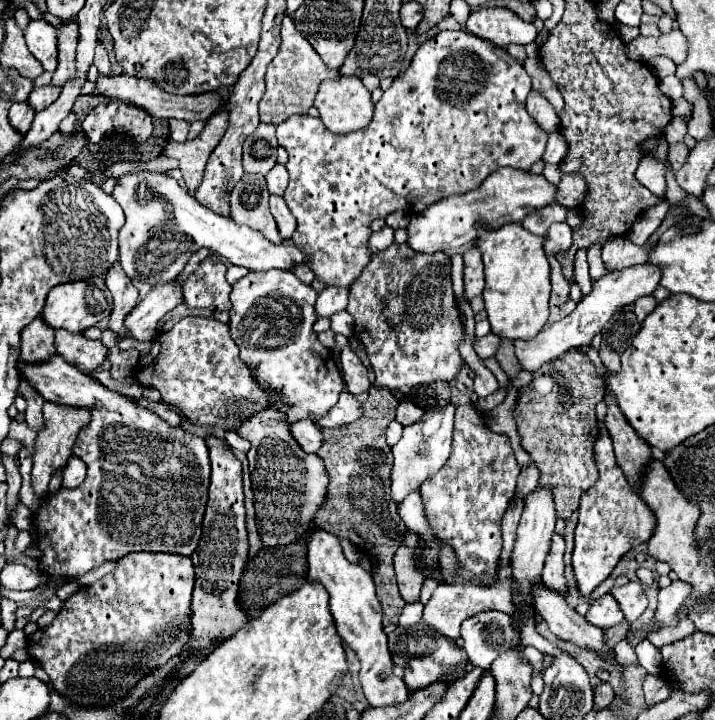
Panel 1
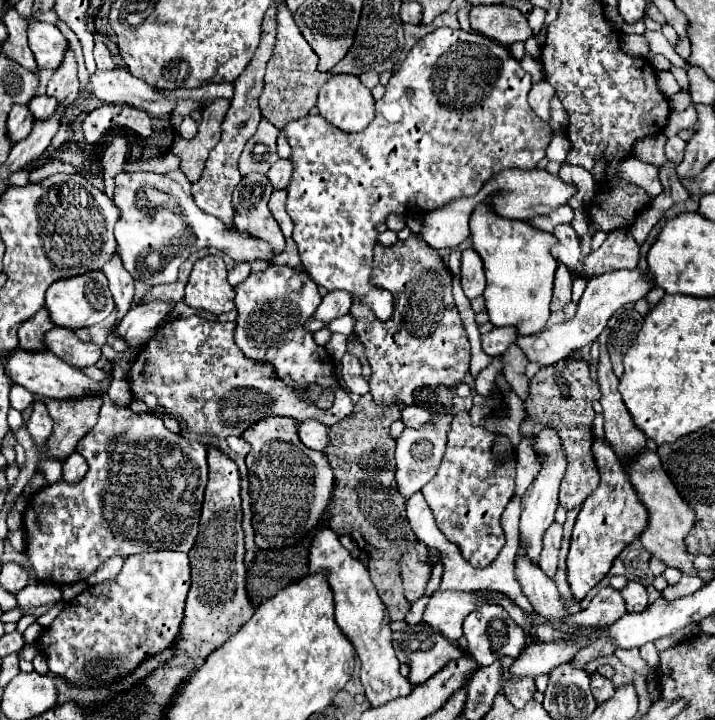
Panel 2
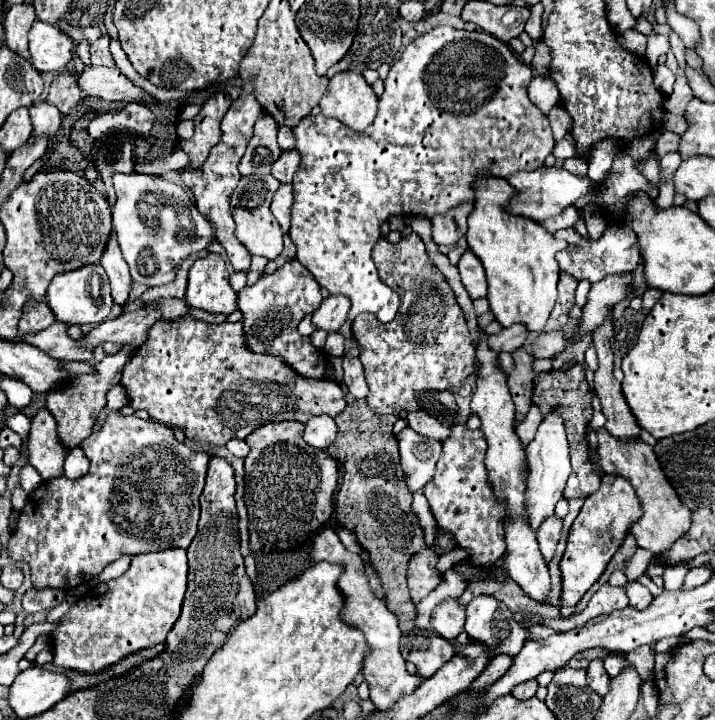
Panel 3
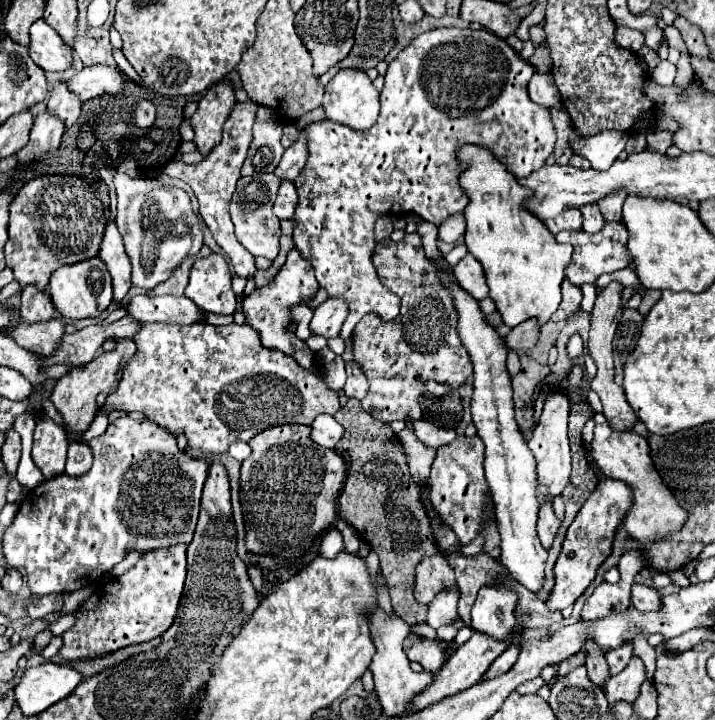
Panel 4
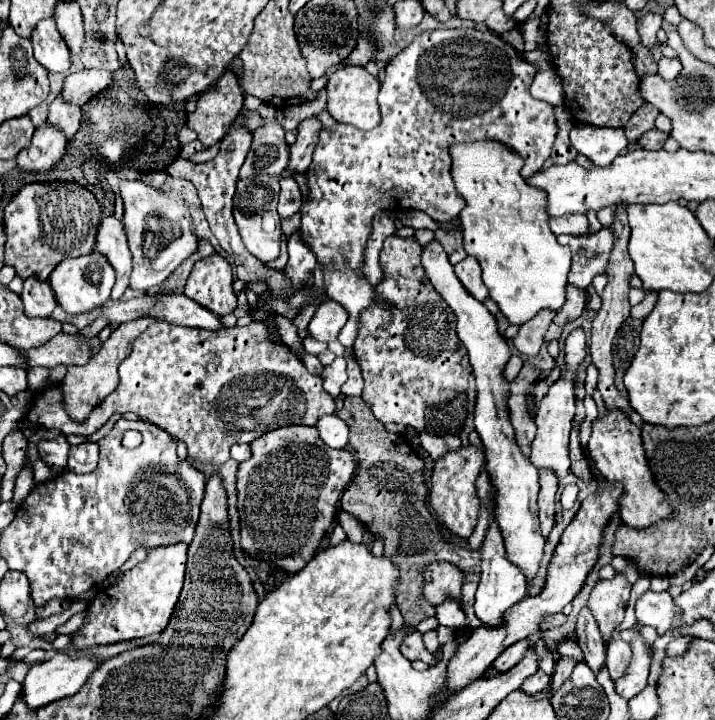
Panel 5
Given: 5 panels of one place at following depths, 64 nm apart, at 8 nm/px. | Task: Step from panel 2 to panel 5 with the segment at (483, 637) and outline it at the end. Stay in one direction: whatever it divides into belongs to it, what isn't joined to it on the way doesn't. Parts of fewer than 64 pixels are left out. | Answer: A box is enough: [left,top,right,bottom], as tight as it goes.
[474,518,526,628]

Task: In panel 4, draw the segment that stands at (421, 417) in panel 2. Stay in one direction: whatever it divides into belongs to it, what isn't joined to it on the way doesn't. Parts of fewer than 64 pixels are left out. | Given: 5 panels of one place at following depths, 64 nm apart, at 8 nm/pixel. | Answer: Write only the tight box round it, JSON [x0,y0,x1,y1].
[412,418,456,448]

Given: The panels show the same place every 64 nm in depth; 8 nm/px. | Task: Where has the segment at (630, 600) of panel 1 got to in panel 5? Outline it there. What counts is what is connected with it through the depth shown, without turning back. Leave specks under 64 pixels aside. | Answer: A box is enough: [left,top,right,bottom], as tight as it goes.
[636,592,676,636]

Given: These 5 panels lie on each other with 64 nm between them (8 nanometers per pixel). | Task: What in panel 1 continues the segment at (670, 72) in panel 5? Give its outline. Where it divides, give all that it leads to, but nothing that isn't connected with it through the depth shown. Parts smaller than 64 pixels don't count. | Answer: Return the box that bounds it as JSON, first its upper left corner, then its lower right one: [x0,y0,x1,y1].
[660,76,684,100]

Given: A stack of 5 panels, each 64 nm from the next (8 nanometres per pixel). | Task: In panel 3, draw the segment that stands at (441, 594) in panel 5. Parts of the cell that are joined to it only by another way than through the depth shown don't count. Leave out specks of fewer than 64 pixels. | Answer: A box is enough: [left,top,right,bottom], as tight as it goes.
[408,548,440,604]

